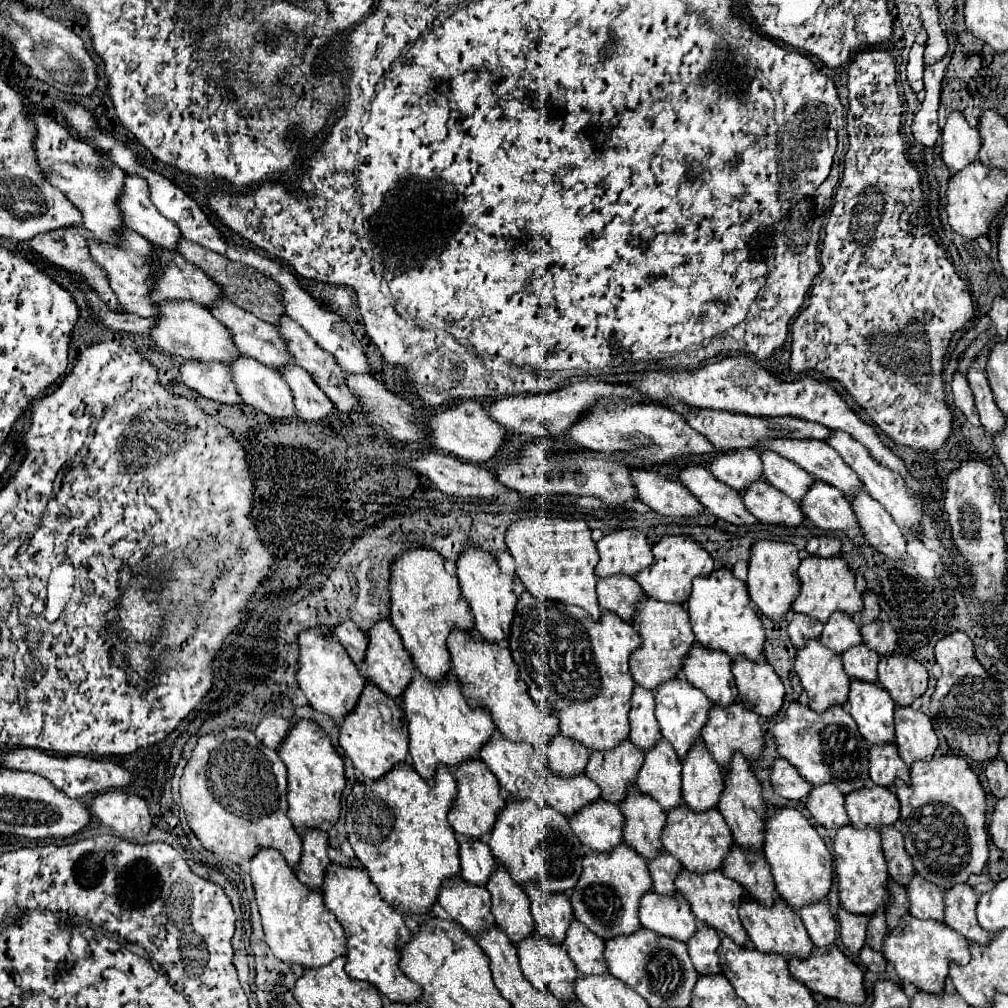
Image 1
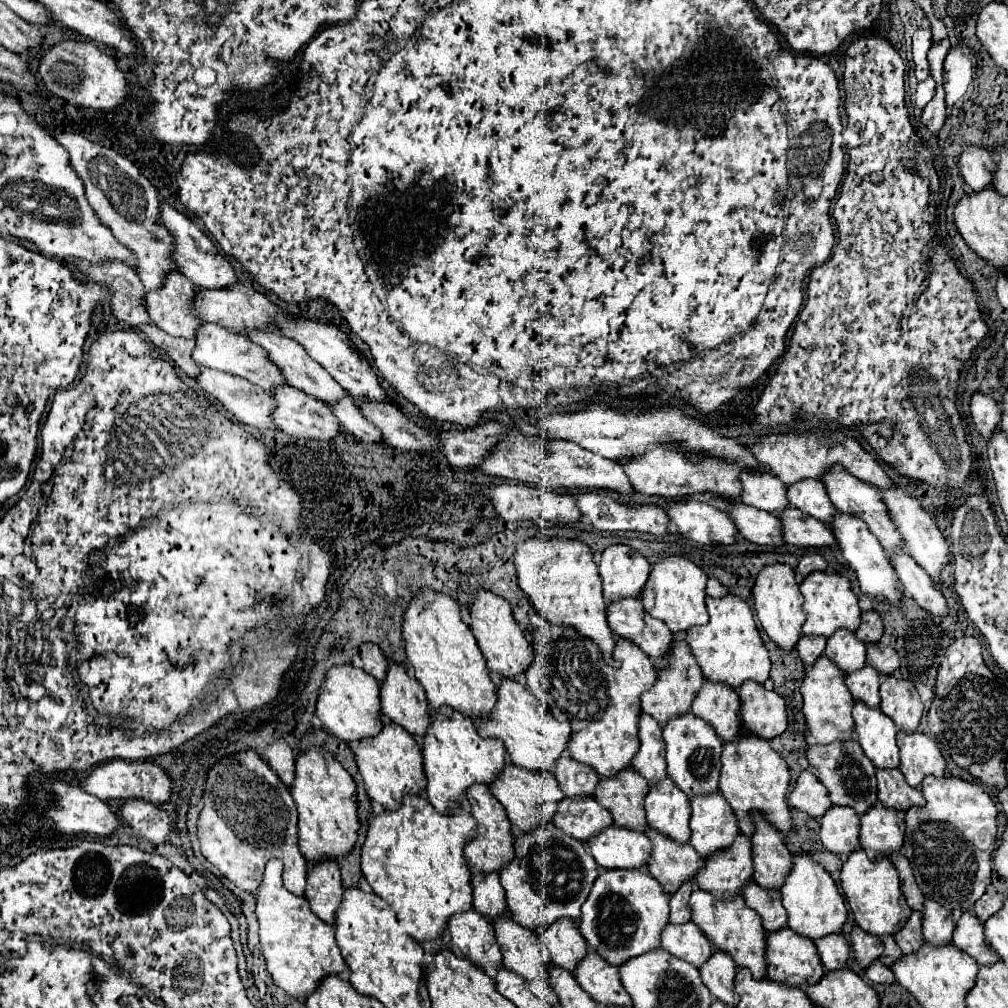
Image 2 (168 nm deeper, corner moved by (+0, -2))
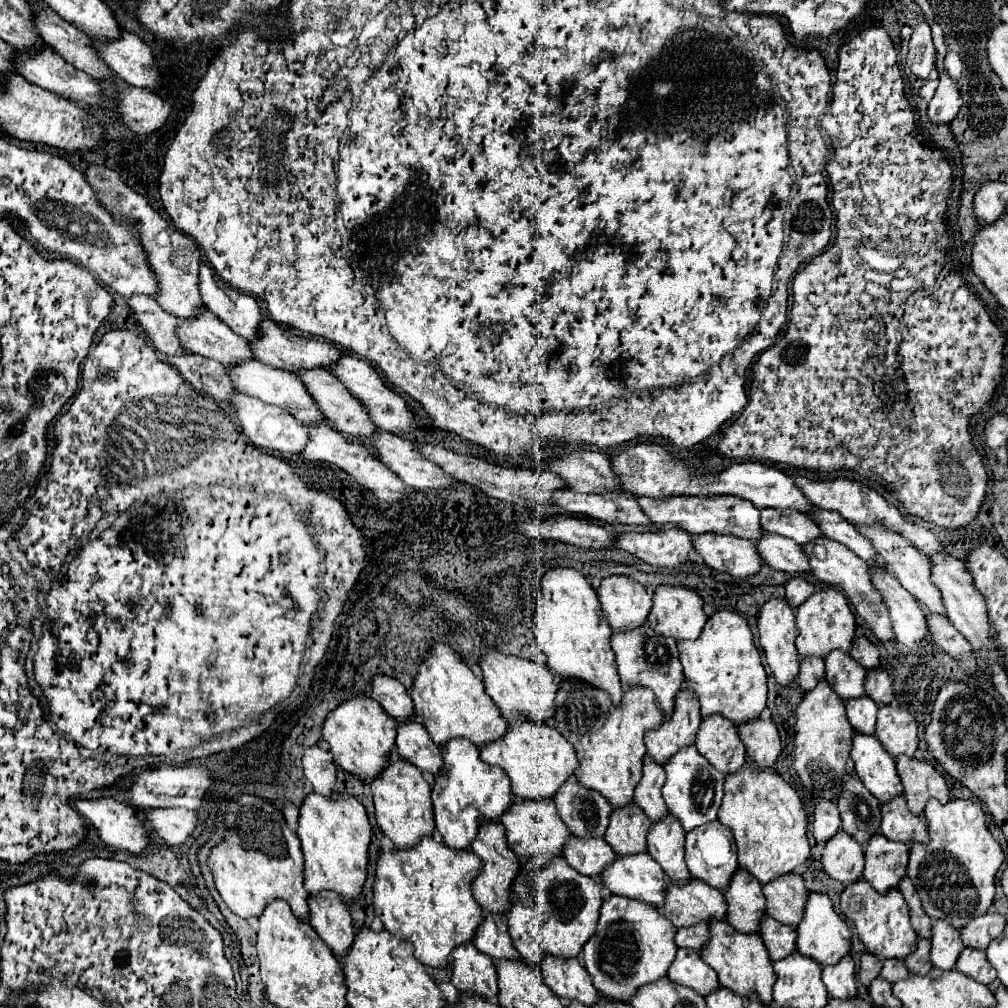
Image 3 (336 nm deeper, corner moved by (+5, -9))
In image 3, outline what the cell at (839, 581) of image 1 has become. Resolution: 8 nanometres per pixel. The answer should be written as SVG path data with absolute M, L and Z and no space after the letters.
M834 588L814 592L804 604L796 608L796 628L798 628L798 638L796 638L796 650L802 658L806 656L818 656L826 658L832 650L842 650L848 652L854 640L856 632L856 618L852 614L848 598Z

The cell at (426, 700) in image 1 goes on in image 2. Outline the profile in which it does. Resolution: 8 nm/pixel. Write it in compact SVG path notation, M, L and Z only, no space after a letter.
M441 707L431 711L431 725L423 735L423 769L427 777L425 795L429 803L437 811L447 811L449 803L459 803L465 789L473 783L487 783L491 785L495 775L505 765L505 745L501 739L481 739L473 719L453 711L451 707Z

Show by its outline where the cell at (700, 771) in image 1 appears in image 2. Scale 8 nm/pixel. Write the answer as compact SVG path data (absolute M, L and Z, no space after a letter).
M721 791L691 799L691 845L701 857L729 847L739 833L737 817Z

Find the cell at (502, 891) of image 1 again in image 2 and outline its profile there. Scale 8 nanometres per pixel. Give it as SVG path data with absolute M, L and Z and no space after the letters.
M509 909L505 911L505 915L501 915L501 919L493 919L493 927L503 953L503 965L523 979L535 979L539 985L537 995L549 1005L557 1005L557 995L549 985L547 965L541 963L537 933L513 923L513 915L509 915Z

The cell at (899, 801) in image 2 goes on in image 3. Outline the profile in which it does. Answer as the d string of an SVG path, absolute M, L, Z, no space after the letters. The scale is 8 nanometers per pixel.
M902 796L882 806L882 834L888 840L906 844L928 842L926 822L908 810L906 800Z

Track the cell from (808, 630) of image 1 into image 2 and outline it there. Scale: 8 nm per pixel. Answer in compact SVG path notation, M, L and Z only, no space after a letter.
M801 635L799 643L797 643L797 653L801 657L801 661L809 667L815 663L815 659L823 653L825 649L825 637L819 635Z

